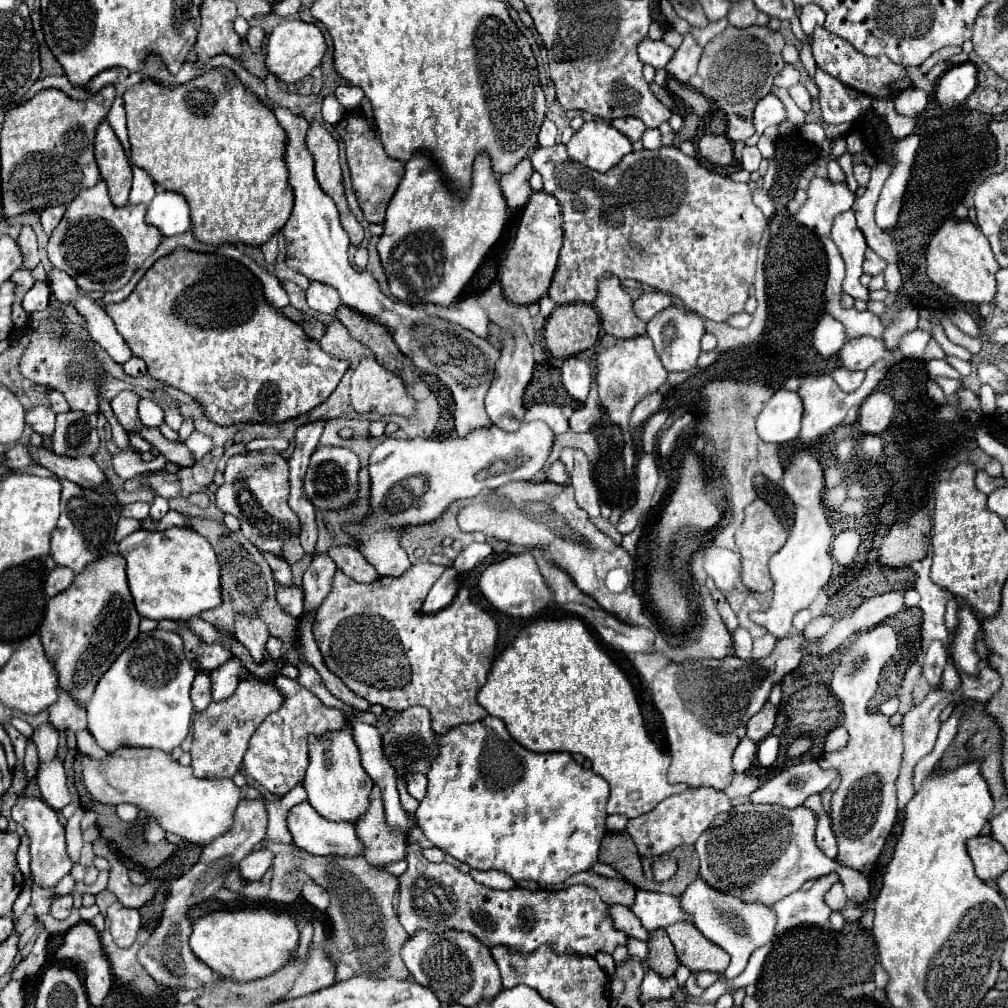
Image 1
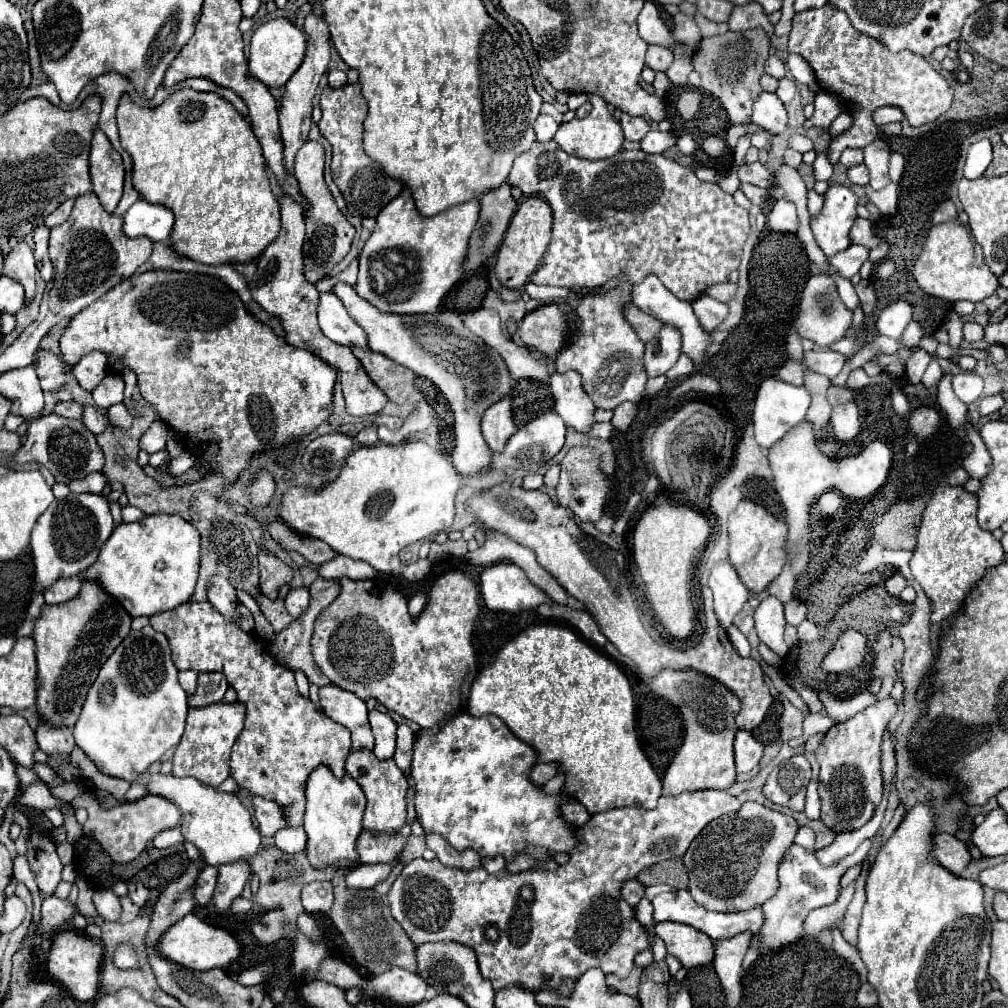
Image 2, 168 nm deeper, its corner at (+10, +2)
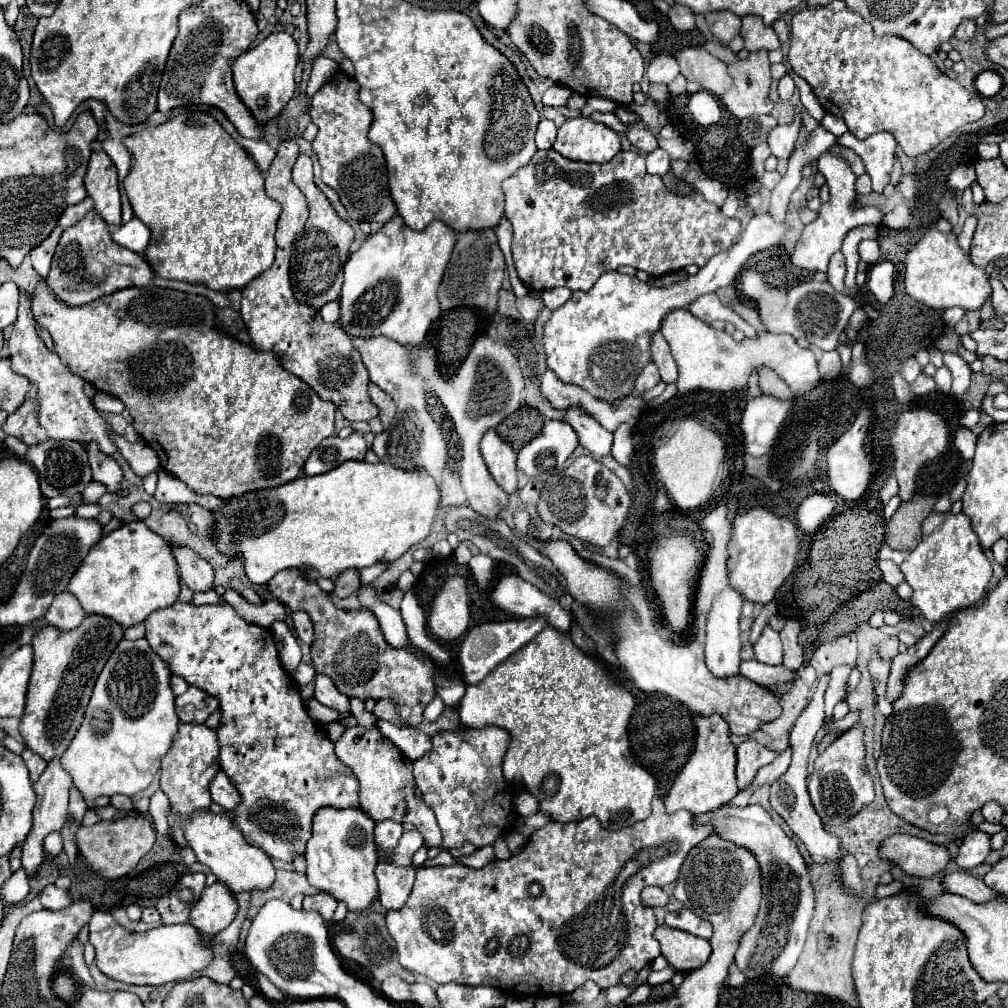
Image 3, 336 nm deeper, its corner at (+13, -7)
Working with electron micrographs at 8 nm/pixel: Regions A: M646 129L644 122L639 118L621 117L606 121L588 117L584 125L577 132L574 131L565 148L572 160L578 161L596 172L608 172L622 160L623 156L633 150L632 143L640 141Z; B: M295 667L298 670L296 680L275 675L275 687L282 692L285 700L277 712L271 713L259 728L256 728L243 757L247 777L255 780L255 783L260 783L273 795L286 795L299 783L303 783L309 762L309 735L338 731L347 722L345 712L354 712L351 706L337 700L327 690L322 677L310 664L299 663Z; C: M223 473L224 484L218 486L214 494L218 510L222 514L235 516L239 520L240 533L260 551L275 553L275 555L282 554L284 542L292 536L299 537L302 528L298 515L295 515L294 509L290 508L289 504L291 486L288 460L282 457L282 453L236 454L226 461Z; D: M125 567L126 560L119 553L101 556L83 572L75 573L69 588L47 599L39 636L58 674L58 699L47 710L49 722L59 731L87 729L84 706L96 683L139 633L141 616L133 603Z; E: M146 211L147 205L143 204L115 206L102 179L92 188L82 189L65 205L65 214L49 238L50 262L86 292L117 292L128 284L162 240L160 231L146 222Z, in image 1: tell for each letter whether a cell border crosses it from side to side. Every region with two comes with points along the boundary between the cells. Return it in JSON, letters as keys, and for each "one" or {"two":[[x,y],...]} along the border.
{"A":{"two":[[609,121],[620,131],[631,143]]},"B":{"two":[[295,680],[309,689],[325,705],[337,707],[344,712]]},"C":"one","D":{"two":[[59,689],[65,689],[83,706]]},"E":"one"}

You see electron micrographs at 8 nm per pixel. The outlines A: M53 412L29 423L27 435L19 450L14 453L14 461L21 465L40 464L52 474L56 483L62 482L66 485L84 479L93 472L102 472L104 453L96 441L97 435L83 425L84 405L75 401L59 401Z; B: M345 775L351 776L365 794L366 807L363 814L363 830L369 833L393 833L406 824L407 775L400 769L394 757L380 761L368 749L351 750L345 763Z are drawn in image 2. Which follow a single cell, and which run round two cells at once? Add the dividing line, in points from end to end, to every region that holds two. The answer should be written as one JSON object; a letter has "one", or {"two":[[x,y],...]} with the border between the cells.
{"A":{"two":[[54,413],[68,417],[82,422]]},"B":"one"}

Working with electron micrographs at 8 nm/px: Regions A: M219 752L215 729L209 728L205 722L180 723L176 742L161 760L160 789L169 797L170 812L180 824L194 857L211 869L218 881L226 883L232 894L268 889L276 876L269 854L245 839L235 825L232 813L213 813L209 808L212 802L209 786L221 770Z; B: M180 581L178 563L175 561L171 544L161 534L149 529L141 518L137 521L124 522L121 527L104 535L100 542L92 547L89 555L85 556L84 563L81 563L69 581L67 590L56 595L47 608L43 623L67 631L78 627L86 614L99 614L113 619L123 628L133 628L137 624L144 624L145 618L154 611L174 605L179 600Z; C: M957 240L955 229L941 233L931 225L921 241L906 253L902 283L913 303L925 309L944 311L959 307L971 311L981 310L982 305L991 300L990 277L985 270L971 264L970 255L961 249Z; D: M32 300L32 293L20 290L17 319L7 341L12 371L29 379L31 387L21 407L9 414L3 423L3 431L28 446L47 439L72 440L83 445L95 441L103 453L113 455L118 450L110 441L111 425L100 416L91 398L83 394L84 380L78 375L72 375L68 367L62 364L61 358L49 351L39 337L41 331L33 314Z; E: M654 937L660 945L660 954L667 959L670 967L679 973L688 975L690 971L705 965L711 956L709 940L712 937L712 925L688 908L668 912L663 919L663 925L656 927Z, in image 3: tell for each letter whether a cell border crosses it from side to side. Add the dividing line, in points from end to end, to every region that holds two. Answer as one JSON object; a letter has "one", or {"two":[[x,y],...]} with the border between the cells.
{"A":{"two":[[171,806],[179,814],[185,813],[187,815],[195,810],[208,808]]},"B":{"two":[[66,590],[76,598],[85,614]]},"C":"one","D":"one","E":{"two":[[663,925],[680,929],[708,940]]}}

